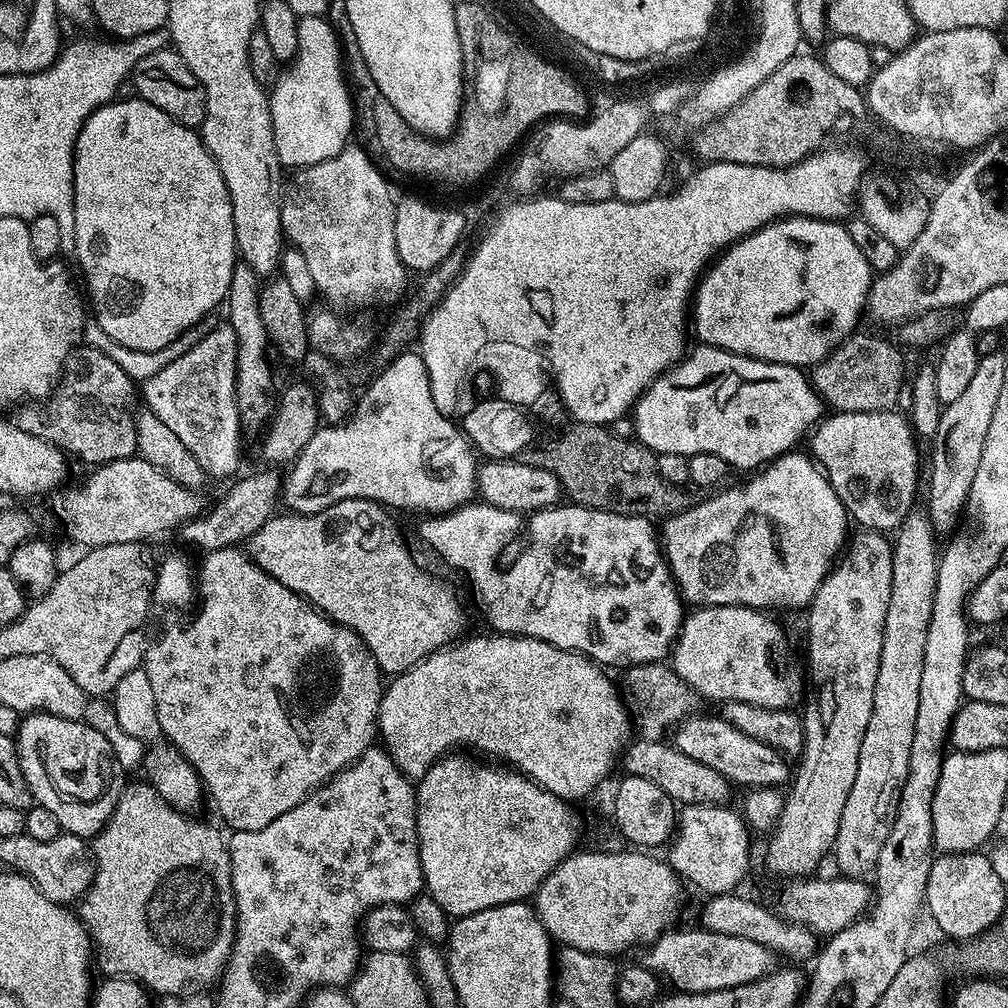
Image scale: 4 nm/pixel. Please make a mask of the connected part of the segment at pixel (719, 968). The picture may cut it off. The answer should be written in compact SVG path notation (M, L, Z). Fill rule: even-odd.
M698 926L690 930L678 929L671 929L661 935L643 951L645 954L640 958L645 968L665 981L670 980L677 991L704 993L733 988L760 980L775 969L775 955L760 943L706 931Z

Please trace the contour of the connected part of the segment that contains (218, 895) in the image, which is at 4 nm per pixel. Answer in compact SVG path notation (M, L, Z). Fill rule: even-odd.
M125 783L107 824L96 833L91 841L90 851L96 866L96 873L92 879L92 885L78 901L78 915L84 929L88 931L88 937L92 939L95 963L99 971L100 968L104 971L105 977L127 976L128 979L143 985L149 993L157 992L160 996L177 995L176 997L179 997L188 988L186 987L188 984L208 986L204 984L214 983L215 985L224 975L228 955L232 952L232 943L236 937L236 899L232 893L232 863L228 857L228 841L225 833L220 833L218 829L211 828L210 825L203 824L200 820L191 820L193 818L191 815L181 812L178 808L170 807L156 793L151 783L143 783Z

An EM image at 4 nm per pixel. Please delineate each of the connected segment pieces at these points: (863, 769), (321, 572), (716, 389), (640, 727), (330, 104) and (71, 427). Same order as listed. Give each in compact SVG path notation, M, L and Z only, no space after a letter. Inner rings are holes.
M913 510L909 512L908 517L900 523L899 528L894 532L894 547L892 549L892 593L890 594L890 606L886 610L886 626L884 627L884 633L882 634L882 658L880 659L880 665L878 666L878 682L874 682L874 710L870 710L870 722L866 726L866 735L862 738L862 754L858 754L858 774L854 774L854 786L850 789L850 794L846 798L846 806L842 806L842 822L838 826L838 834L836 835L836 842L834 845L834 857L836 856L836 864L840 867L839 871L843 875L849 878L860 878L865 874L863 872L871 873L876 867L878 862L878 854L882 854L882 845L886 843L886 837L890 835L890 830L894 826L894 818L896 817L896 811L898 810L898 802L900 801L900 795L902 794L902 786L906 782L906 774L908 773L908 763L910 762L910 754L912 753L912 743L914 742L914 722L918 722L918 690L922 690L922 664L926 658L926 634L930 630L930 614L932 613L932 607L934 606L934 594L936 593L936 566L938 563L938 547L936 548L936 540L938 540L938 533L932 529L932 519L929 518L927 511Z
M343 500L313 516L280 515L273 514L253 536L248 537L246 551L249 558L262 570L266 570L266 574L270 574L278 582L282 582L282 586L286 586L304 597L313 608L323 612L329 620L354 630L358 634L358 638L362 638L362 642L368 647L372 657L378 662L381 673L388 675L389 672L389 677L395 678L400 673L410 670L418 662L425 660L430 654L434 654L439 648L444 648L450 643L459 641L465 635L464 608L460 605L460 600L456 597L455 590L450 585L443 584L440 580L435 580L430 573L423 572L420 569L420 564L412 557L412 552L408 549L408 544L404 541L404 536L400 533L399 526L392 521L393 513L385 505L377 504L375 500Z
M700 344L690 352L648 386L631 413L635 439L654 453L691 457L705 452L718 455L733 469L759 470L785 452L793 451L799 445L796 443L803 436L805 439L825 415L824 400L797 365L755 360L709 344Z
M664 662L634 664L623 669L622 695L628 706L635 731L643 739L663 741L688 716L697 711L698 697L694 689Z
M297 23L296 29L298 30L296 55L285 67L289 68L275 77L276 85L270 88L268 97L268 109L274 126L274 146L278 150L281 165L285 169L292 168L291 170L326 162L326 158L334 158L334 154L349 147L348 135L352 132L352 116L354 117L354 96L350 91L349 81L343 80L340 88L336 88L336 76L346 76L342 64L328 64L328 56L304 56L304 27Z
M80 346L69 356L62 379L52 395L39 406L21 407L14 422L22 430L48 440L69 457L77 456L87 466L99 466L137 455L136 416L132 412L135 400L138 400L137 385L113 359L93 348Z

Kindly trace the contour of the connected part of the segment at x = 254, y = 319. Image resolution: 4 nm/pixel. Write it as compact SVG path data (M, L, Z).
M238 262L234 266L234 274L230 278L230 290L226 301L228 316L226 323L231 326L238 342L238 358L236 359L236 401L240 426L245 433L259 433L271 420L274 411L274 392L272 396L272 368L268 365L270 341L268 331L262 322L262 314L258 314L258 298L260 297L261 277L248 264Z

